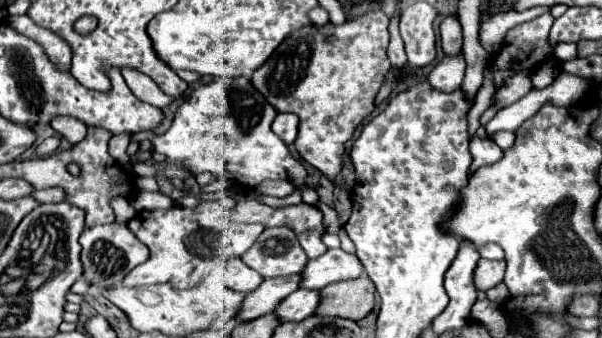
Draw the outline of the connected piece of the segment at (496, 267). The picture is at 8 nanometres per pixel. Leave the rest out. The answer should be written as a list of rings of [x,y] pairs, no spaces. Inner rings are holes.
[[[480,259],[474,269],[474,287],[478,291],[488,291],[504,279],[506,261],[488,261]]]

